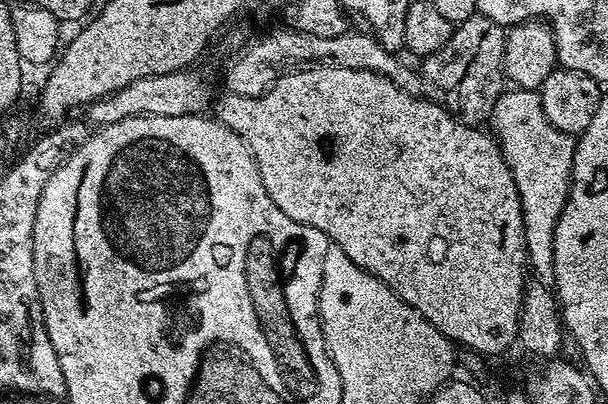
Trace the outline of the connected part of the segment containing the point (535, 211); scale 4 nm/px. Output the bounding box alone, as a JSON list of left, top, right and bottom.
[492,88,576,286]

